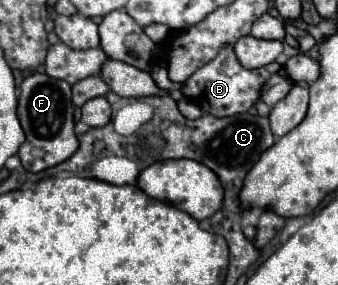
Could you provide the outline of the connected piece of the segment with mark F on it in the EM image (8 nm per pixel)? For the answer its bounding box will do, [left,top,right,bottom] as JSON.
[17,72,79,172]

